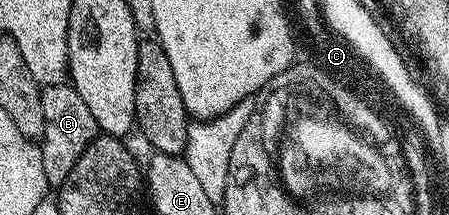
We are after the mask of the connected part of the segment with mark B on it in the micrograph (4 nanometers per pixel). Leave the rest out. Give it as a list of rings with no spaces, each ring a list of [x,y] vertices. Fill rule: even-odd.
[[[70,83],[42,86],[41,107],[45,111],[45,131],[41,138],[45,179],[48,186],[58,187],[65,183],[69,171],[73,171],[73,163],[81,159],[81,151],[89,147],[99,128],[89,107],[85,107],[81,95],[77,95],[75,86]]]

